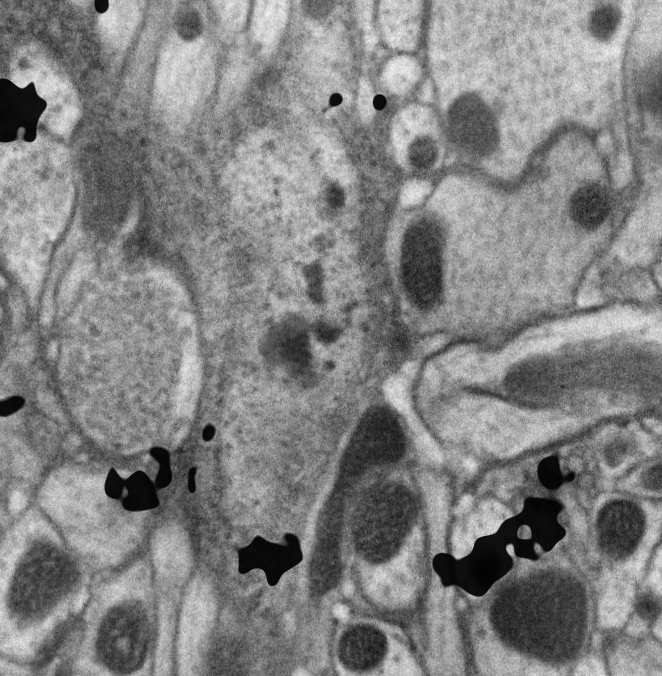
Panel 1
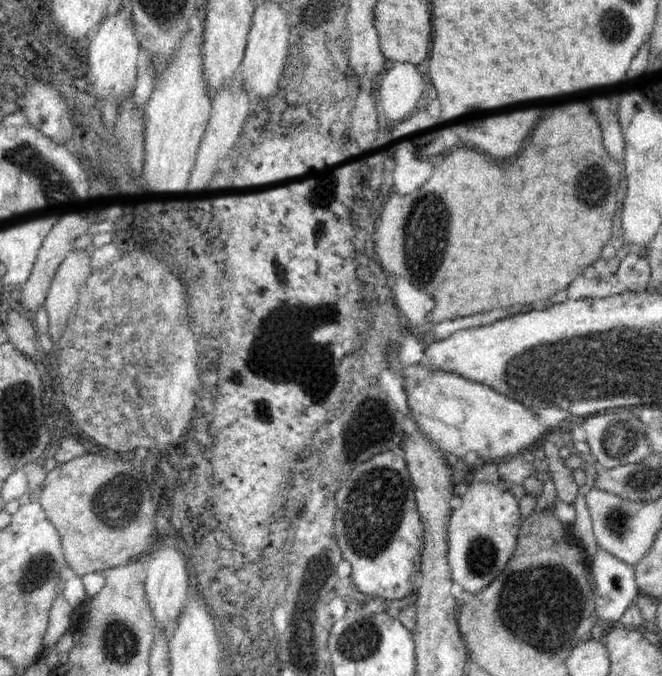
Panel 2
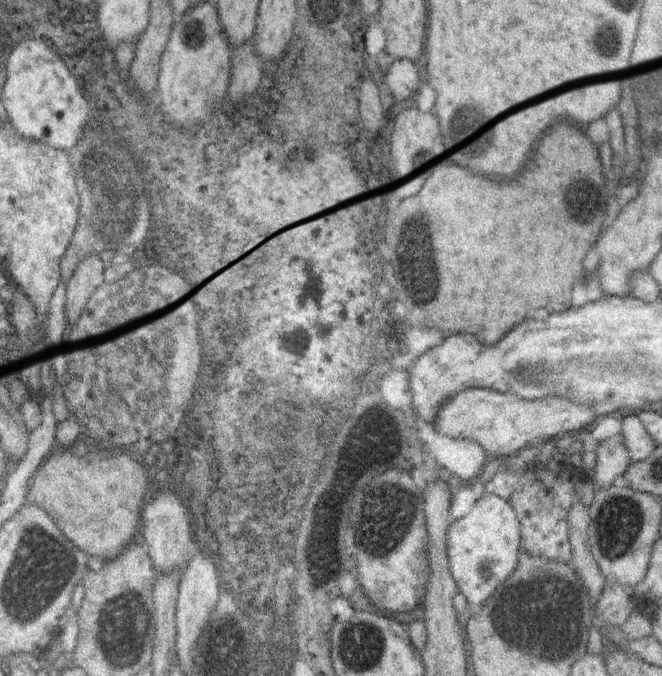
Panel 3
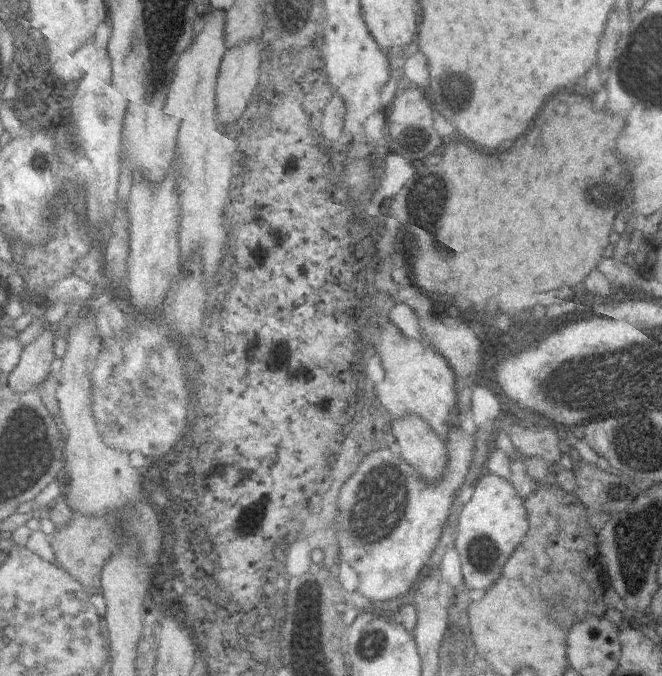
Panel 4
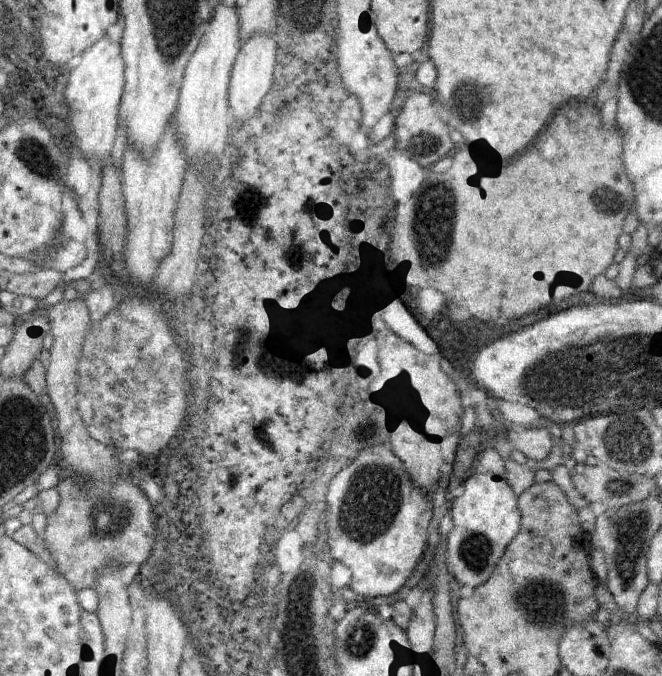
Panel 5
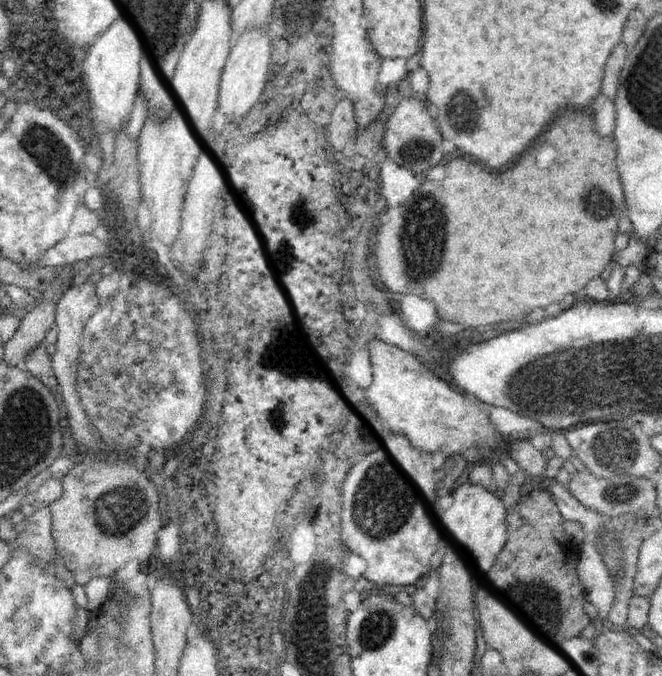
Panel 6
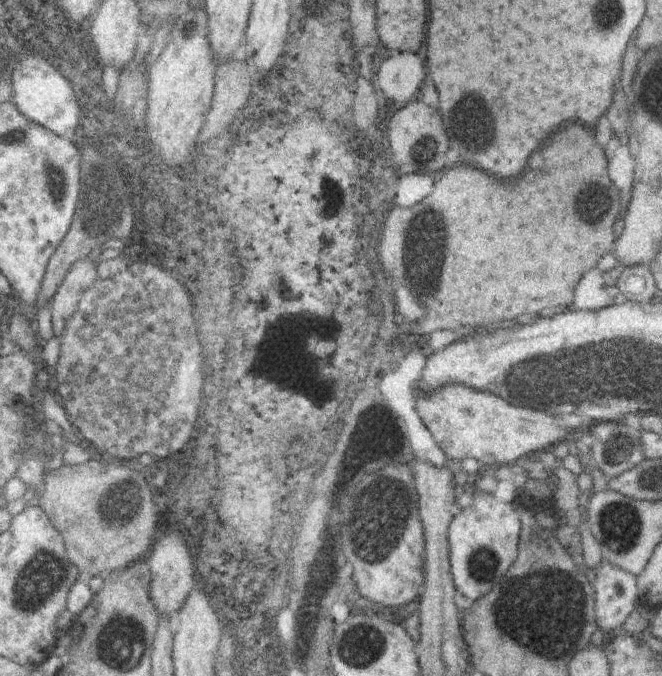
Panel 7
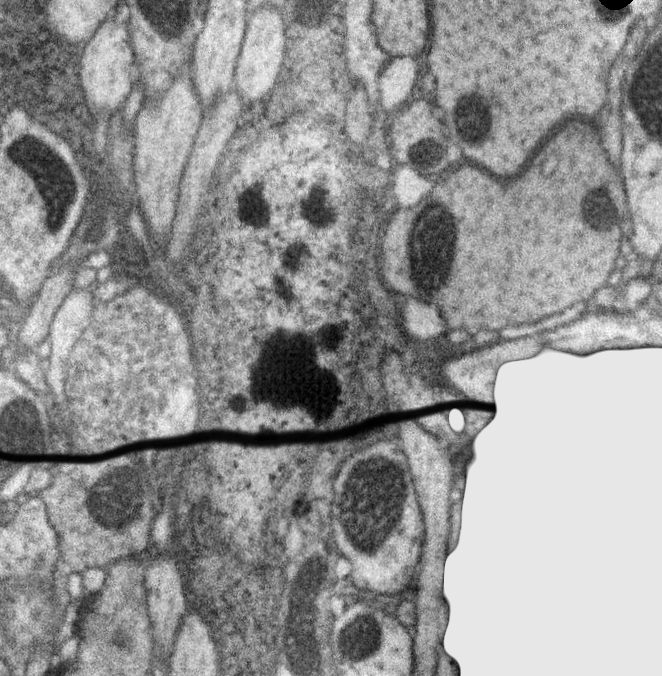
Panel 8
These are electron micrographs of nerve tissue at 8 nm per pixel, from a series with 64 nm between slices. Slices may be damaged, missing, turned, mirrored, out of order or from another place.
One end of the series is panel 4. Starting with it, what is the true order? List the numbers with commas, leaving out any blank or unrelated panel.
4, 5, 6, 8, 2, 7, 1, 3

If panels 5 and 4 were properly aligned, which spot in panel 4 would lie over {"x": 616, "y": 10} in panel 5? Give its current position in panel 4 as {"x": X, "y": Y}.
{"x": 606, "y": 5}

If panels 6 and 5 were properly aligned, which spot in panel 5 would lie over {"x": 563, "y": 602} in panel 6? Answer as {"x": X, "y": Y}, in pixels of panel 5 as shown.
{"x": 575, "y": 594}

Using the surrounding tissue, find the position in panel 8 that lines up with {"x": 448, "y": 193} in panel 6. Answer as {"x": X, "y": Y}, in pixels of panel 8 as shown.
{"x": 456, "y": 194}

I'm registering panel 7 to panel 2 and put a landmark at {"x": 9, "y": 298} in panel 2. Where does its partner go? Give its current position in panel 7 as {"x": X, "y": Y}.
{"x": 13, "y": 315}

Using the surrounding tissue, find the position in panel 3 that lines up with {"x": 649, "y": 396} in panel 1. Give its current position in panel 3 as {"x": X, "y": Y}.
{"x": 647, "y": 391}

